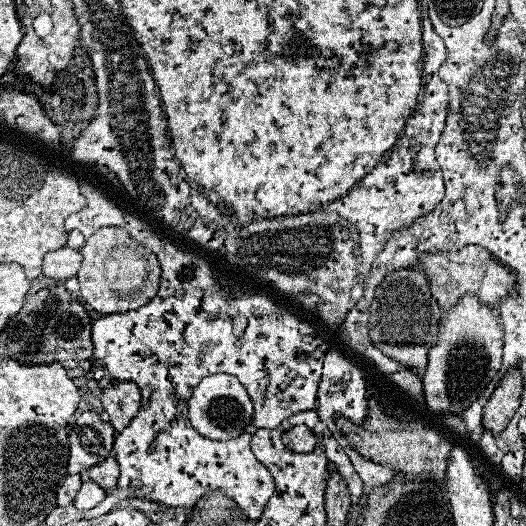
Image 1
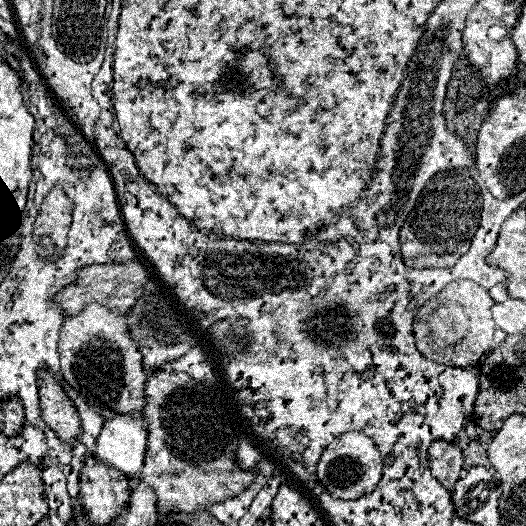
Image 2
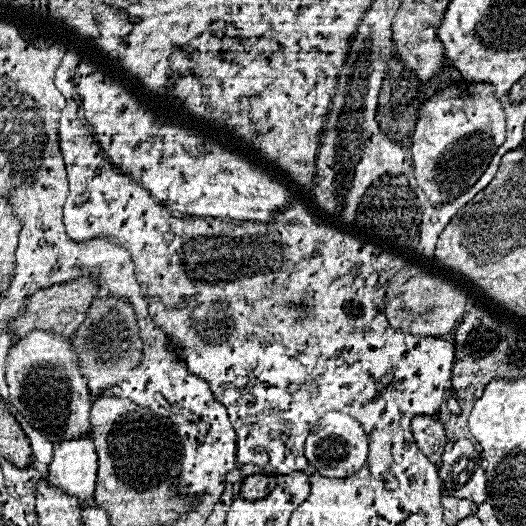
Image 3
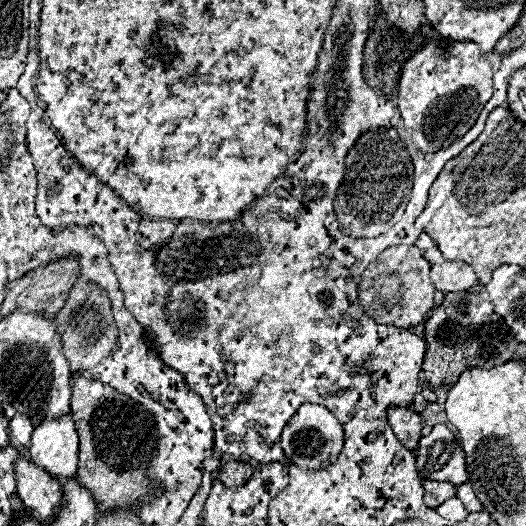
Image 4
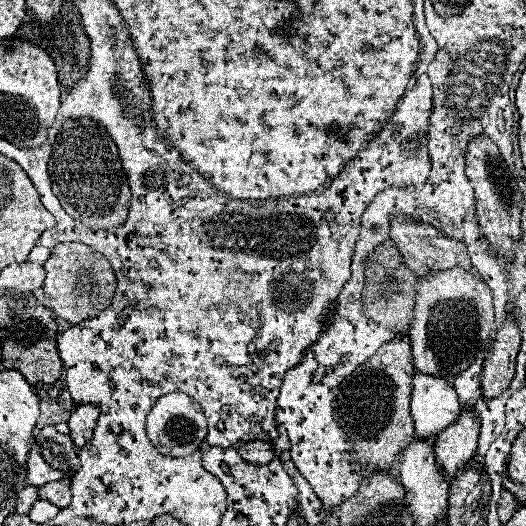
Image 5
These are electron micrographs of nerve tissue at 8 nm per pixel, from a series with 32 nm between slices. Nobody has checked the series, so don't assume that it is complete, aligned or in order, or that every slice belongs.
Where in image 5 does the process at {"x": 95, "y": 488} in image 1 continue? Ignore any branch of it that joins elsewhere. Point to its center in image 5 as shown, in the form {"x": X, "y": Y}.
{"x": 42, "y": 511}

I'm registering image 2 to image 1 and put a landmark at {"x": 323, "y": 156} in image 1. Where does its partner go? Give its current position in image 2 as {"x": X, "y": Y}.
{"x": 210, "y": 184}

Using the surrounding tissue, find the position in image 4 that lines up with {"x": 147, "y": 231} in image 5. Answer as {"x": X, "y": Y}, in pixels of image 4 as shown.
{"x": 323, "y": 242}

